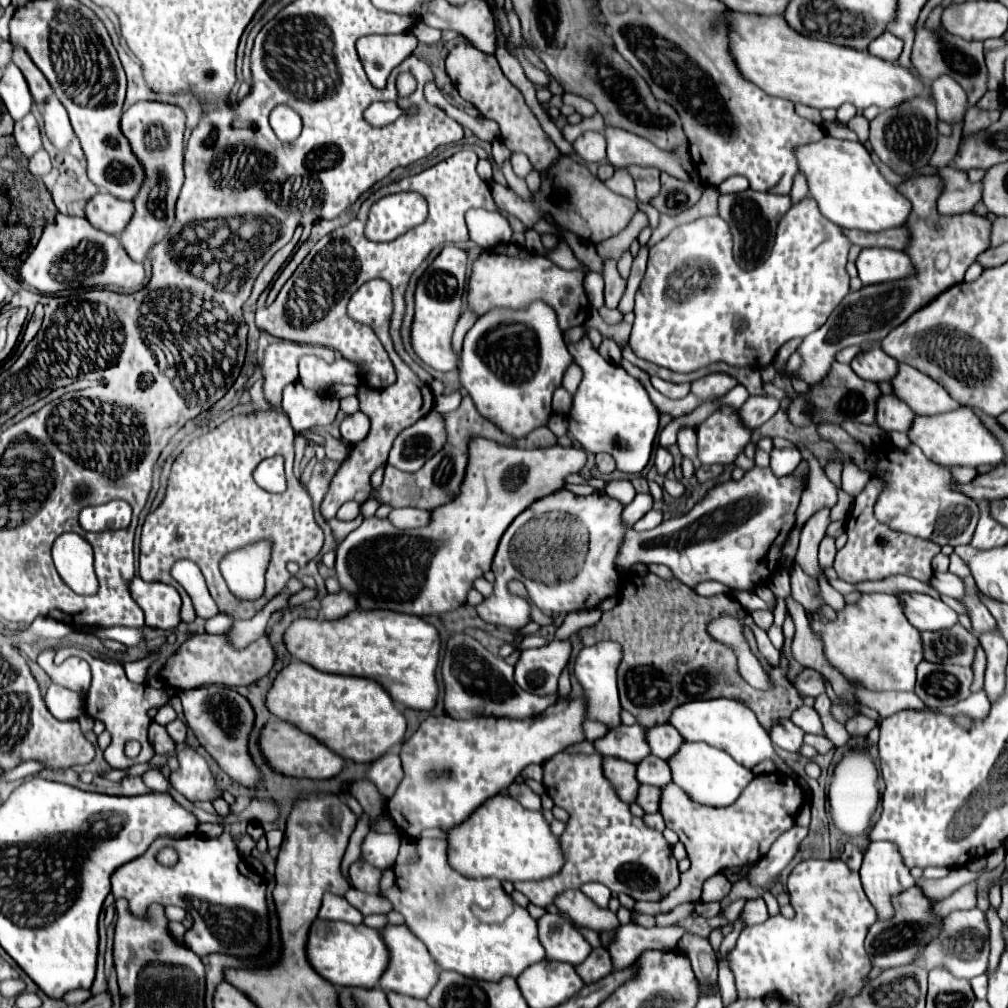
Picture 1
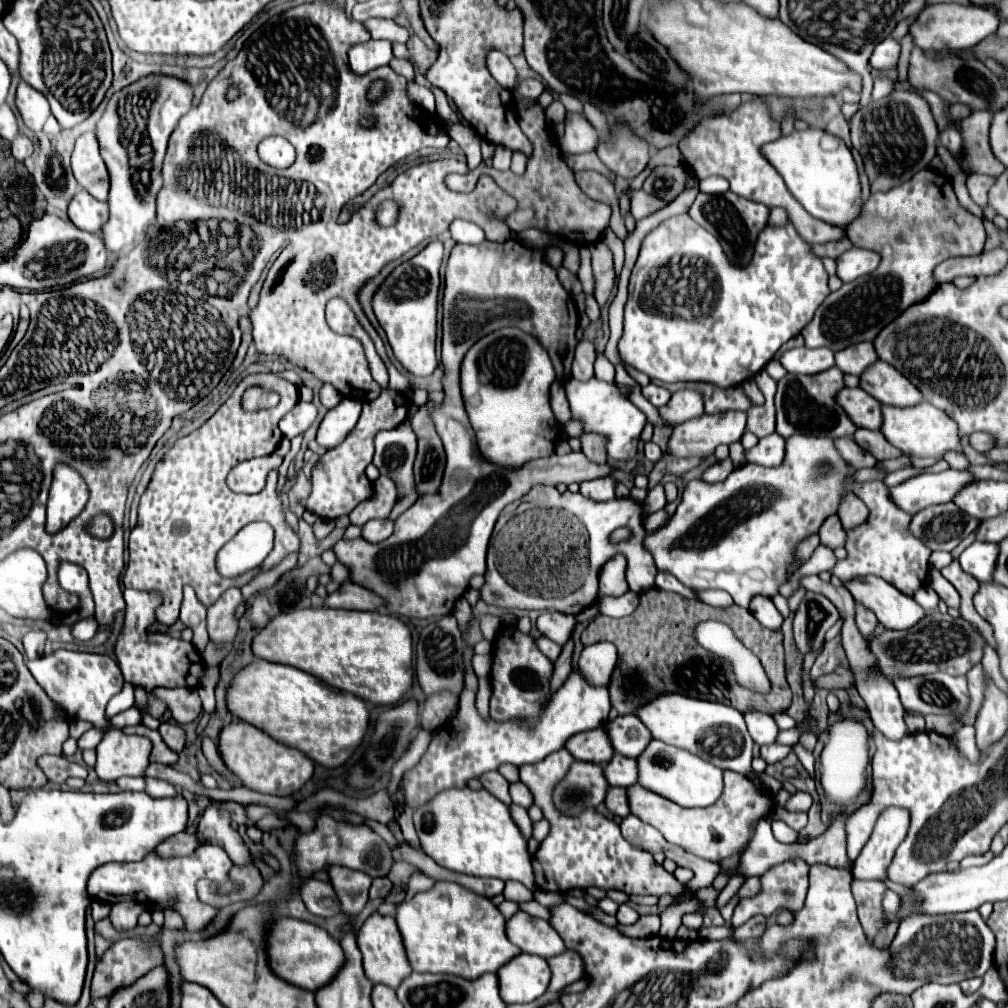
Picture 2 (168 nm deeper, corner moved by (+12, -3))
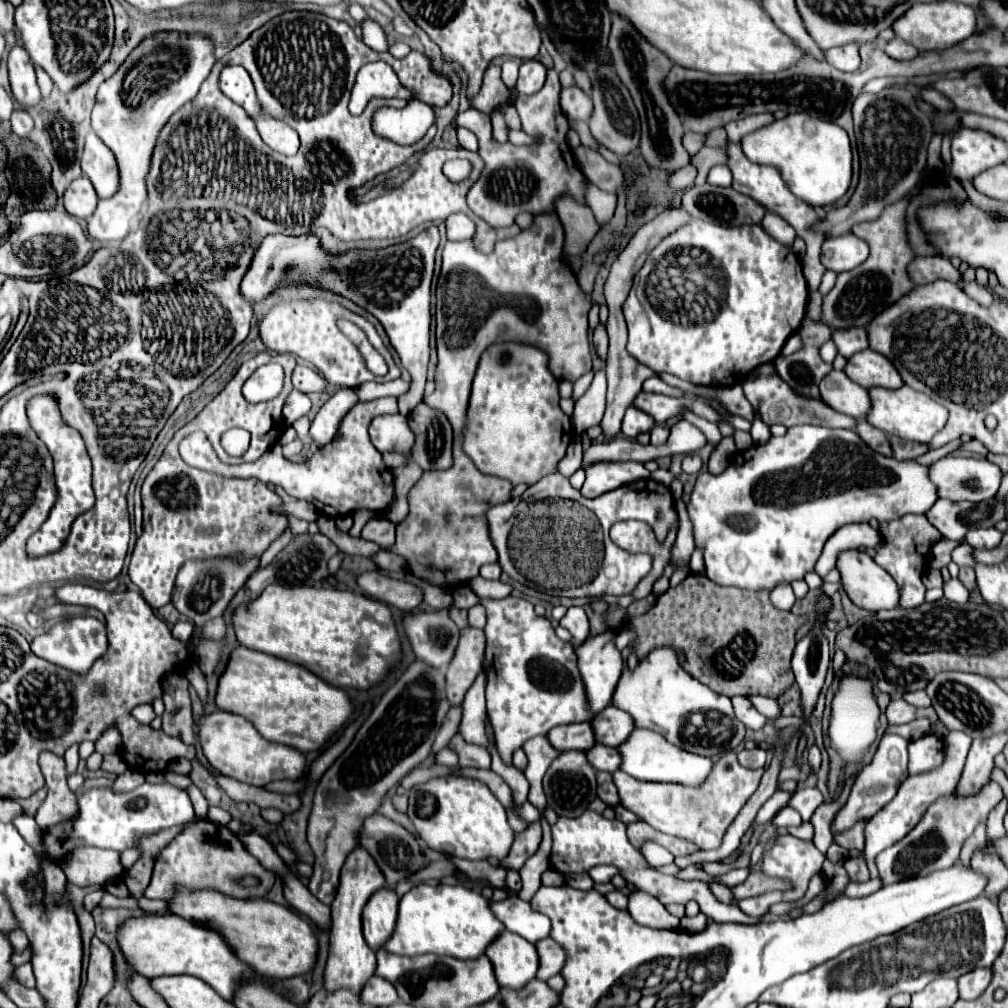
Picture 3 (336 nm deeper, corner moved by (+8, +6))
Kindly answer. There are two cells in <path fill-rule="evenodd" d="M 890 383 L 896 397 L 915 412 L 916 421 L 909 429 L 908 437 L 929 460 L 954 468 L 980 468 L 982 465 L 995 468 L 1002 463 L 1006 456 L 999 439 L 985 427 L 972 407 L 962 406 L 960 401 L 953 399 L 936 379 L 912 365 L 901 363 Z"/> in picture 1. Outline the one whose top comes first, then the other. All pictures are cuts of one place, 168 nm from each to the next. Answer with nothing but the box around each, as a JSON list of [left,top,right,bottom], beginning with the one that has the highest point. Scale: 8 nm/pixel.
[[890,363,962,416],[908,406,1006,468]]

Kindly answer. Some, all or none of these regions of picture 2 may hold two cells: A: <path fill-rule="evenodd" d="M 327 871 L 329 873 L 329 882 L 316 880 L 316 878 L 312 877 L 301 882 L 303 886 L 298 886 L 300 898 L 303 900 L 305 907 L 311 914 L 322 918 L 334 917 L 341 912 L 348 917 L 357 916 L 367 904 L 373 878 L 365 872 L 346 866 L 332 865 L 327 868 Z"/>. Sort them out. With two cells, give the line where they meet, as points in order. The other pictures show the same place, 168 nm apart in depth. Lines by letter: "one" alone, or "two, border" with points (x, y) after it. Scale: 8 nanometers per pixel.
A: two, border (330, 880), (336, 896), (342, 911)

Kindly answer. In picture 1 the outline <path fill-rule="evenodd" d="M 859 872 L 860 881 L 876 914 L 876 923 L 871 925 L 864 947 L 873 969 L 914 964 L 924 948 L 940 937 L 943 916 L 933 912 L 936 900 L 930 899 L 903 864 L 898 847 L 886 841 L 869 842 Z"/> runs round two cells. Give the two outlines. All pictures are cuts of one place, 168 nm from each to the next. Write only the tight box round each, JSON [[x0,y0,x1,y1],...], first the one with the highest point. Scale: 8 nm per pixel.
[[859,841,917,922],[864,883,944,971]]

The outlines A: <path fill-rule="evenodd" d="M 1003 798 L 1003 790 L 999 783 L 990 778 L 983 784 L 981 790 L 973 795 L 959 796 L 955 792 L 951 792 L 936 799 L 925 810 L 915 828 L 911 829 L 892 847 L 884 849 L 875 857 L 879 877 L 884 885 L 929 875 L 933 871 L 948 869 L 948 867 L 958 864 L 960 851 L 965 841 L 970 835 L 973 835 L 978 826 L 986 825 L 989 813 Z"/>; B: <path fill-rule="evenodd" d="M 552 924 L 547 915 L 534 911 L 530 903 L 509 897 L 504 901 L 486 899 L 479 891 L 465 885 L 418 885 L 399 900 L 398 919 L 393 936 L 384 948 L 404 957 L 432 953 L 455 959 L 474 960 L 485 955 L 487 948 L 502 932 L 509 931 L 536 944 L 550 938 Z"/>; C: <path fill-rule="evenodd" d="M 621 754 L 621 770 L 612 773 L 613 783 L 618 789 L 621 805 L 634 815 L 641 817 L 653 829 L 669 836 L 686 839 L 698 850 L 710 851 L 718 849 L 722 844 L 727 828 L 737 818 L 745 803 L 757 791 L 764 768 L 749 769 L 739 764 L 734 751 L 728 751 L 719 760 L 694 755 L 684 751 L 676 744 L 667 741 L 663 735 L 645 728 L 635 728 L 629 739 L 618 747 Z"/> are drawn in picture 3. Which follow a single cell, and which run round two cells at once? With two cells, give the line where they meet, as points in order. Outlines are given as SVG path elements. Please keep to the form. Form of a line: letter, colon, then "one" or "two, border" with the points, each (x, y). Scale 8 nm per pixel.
A: one
B: two, border (491, 900), (490, 908), (492, 913), (506, 930)
C: two, border (714, 760), (708, 777), (696, 787), (685, 786), (675, 782), (641, 780), (620, 770)

